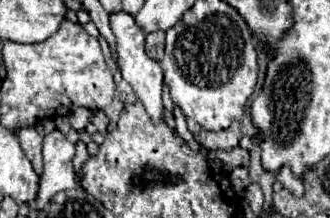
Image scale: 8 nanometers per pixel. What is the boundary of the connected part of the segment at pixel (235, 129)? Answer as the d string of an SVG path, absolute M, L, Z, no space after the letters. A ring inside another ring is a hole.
M187 120L187 126L191 130L191 134L195 136L195 140L205 146L205 148L211 148L211 150L231 150L239 144L239 138L241 138L241 126L239 122L233 122L229 128L225 130L205 130L201 128L195 120Z

